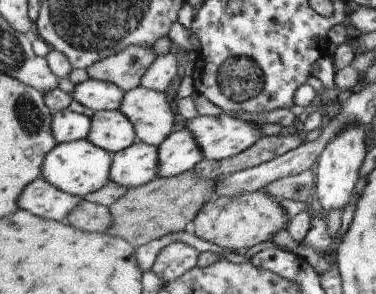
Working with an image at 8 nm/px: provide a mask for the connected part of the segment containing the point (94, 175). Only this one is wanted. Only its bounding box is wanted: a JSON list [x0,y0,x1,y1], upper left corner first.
[41,139,113,199]

